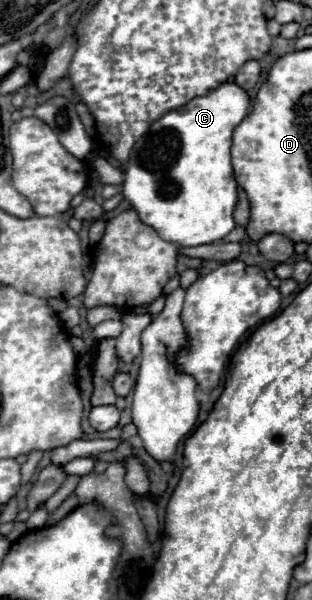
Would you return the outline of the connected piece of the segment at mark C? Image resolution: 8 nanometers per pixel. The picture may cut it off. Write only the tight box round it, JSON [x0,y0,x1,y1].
[122,82,248,246]

